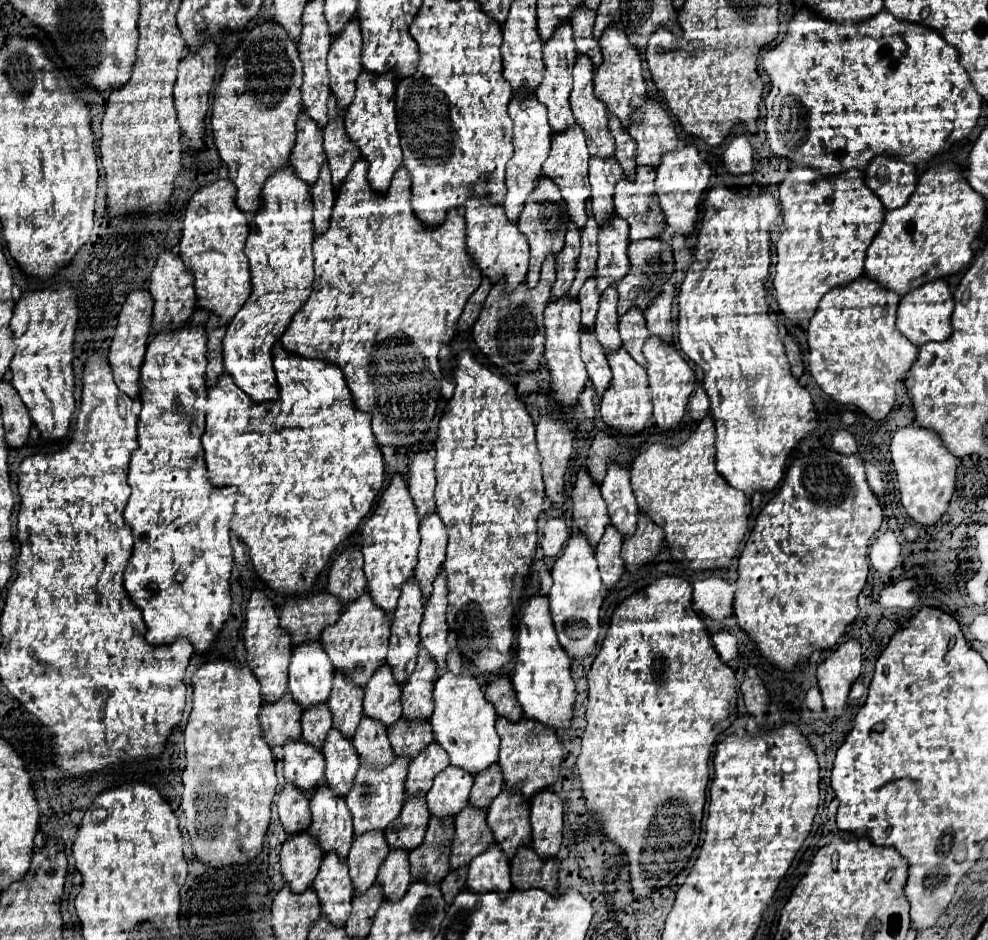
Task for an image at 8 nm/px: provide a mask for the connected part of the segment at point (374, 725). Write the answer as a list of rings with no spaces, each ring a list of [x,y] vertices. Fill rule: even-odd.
[[[364,715],[352,741],[360,759],[364,761],[376,761],[376,765],[384,765],[384,761],[392,761],[394,757],[394,751],[386,735],[386,727],[378,719]]]

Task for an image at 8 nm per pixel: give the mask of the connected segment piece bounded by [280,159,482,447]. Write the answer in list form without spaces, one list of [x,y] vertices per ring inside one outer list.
[[[358,159],[348,177],[342,181],[342,185],[336,191],[336,201],[334,201],[334,209],[332,209],[332,217],[330,217],[330,227],[326,233],[316,235],[314,239],[314,269],[316,269],[316,281],[312,285],[312,295],[308,297],[308,301],[298,309],[298,313],[292,317],[288,329],[284,331],[280,343],[286,351],[290,353],[298,353],[302,357],[308,359],[324,359],[328,363],[334,363],[336,367],[342,369],[344,379],[352,391],[354,403],[358,409],[372,413],[372,429],[376,435],[376,441],[380,445],[392,445],[392,447],[410,447],[412,443],[424,441],[424,431],[428,431],[430,421],[436,413],[436,403],[440,399],[440,379],[442,379],[442,371],[440,371],[440,361],[438,361],[438,351],[442,345],[450,343],[450,339],[456,333],[456,323],[458,317],[464,309],[464,301],[468,301],[468,297],[472,295],[472,291],[476,291],[476,285],[480,285],[480,269],[478,265],[472,261],[468,247],[466,247],[466,221],[464,217],[460,217],[458,209],[448,209],[446,219],[442,225],[438,227],[428,227],[424,225],[416,213],[410,207],[410,173],[404,165],[400,165],[392,177],[392,183],[388,187],[386,193],[378,193],[370,187],[368,179],[366,179],[366,171],[368,171],[368,161],[366,159]]]

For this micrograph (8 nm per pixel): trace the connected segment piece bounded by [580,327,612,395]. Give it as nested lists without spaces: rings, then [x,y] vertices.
[[[582,327],[582,331],[580,331],[580,343],[582,343],[582,361],[586,363],[592,385],[594,385],[596,393],[602,395],[604,389],[608,387],[608,381],[612,379],[610,365],[604,355],[604,347],[598,343],[596,333],[586,327]]]

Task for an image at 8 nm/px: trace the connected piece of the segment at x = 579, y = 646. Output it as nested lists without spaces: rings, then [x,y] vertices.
[[[574,531],[570,535],[562,555],[554,563],[552,581],[554,585],[550,589],[550,613],[554,619],[558,641],[572,659],[582,661],[586,655],[594,651],[594,645],[598,641],[598,631],[600,631],[598,611],[604,601],[596,551],[582,531]]]

